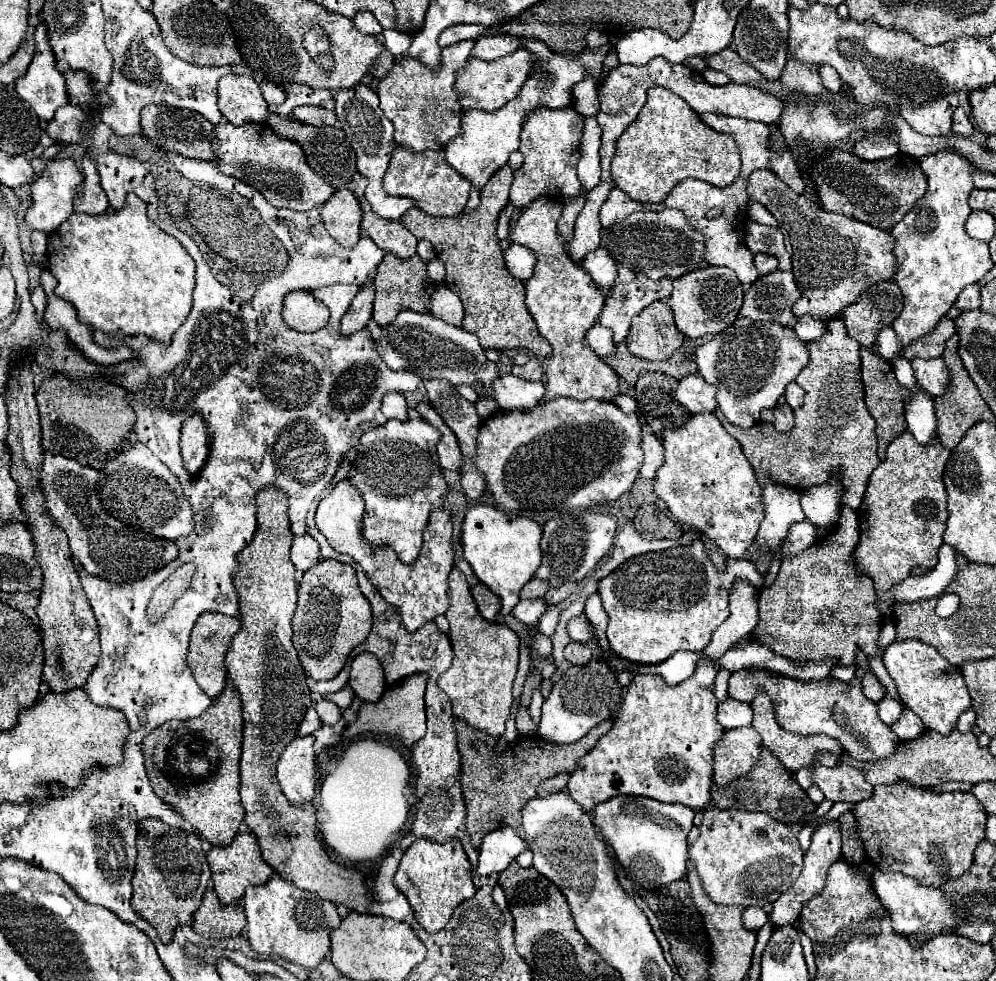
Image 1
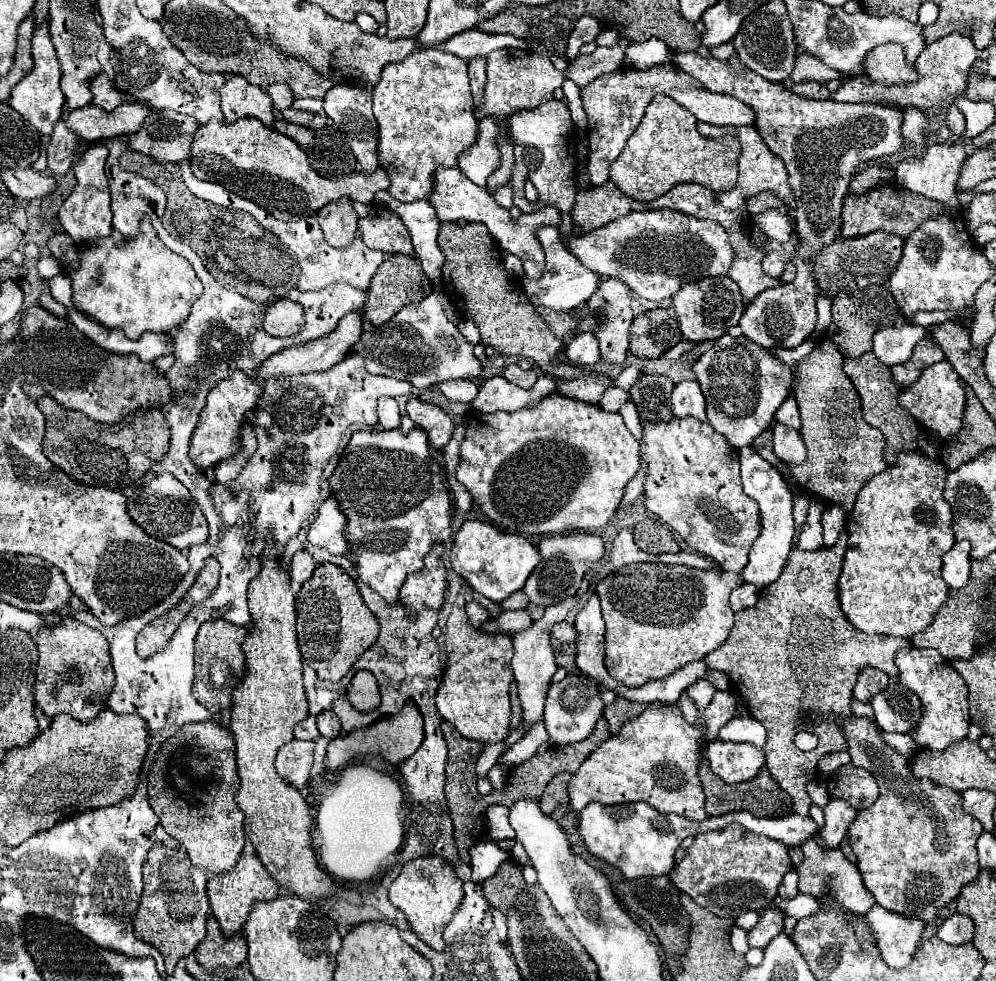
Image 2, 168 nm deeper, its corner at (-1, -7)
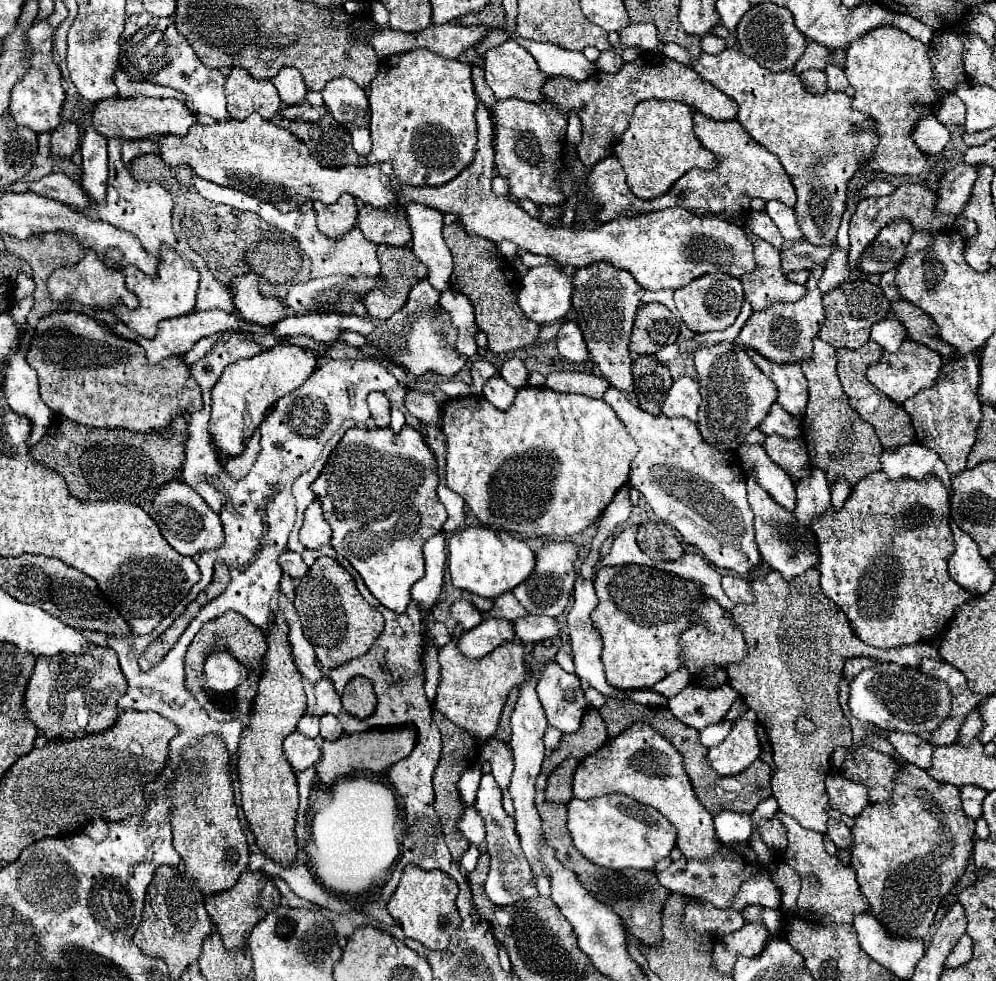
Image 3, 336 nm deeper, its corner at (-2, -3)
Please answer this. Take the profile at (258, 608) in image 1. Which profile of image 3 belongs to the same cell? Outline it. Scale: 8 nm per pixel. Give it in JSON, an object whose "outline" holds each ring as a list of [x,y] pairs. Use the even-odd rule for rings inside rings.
{"outline":[[[278,616],[272,632],[266,636],[268,654],[264,660],[264,672],[258,684],[258,696],[254,700],[248,726],[240,740],[238,752],[238,782],[240,800],[246,820],[252,826],[258,846],[276,862],[290,864],[296,856],[294,818],[298,808],[298,788],[292,766],[286,762],[282,742],[296,730],[298,720],[306,710],[306,694],[302,688],[302,676],[292,660],[292,648],[288,644],[288,626]]]}

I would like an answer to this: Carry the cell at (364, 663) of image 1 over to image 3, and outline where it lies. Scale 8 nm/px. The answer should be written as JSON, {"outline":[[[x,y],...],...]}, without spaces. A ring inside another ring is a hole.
{"outline":[[[362,676],[352,678],[342,692],[342,706],[356,718],[368,718],[376,708],[376,694],[372,684]]]}

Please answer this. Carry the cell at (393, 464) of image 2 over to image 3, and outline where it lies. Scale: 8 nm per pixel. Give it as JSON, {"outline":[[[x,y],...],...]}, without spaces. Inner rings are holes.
{"outline":[[[404,426],[398,434],[390,428],[346,430],[344,438],[328,456],[324,470],[310,486],[322,502],[324,518],[332,528],[332,548],[356,568],[376,600],[398,614],[406,612],[410,604],[410,588],[424,576],[424,542],[442,532],[442,524],[446,522],[446,510],[438,500],[436,486],[436,460],[424,442],[424,436],[412,426]]]}

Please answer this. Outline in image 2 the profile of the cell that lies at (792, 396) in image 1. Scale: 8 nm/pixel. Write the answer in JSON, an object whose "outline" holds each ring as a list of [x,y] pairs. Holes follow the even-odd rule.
{"outline":[[[787,398],[781,408],[777,410],[775,414],[775,420],[785,424],[785,426],[793,426],[795,430],[799,430],[801,426],[801,420],[799,420],[799,406],[797,406],[797,400],[795,398]]]}

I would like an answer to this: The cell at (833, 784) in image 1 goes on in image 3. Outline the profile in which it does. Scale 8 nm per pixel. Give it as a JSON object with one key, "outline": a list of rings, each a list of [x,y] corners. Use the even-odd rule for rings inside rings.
{"outline":[[[860,746],[850,752],[850,756],[840,768],[840,774],[854,782],[866,784],[870,804],[890,804],[898,768],[900,764],[894,756],[886,756],[874,748]]]}

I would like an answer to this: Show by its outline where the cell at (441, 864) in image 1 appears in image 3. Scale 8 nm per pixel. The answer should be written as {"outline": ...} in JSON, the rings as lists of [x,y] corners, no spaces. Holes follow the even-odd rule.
{"outline":[[[414,864],[406,866],[402,872],[402,880],[388,902],[388,912],[400,922],[406,938],[422,942],[430,950],[446,950],[450,942],[450,934],[458,928],[460,914],[454,904],[458,894],[458,886],[444,872],[426,872]]]}

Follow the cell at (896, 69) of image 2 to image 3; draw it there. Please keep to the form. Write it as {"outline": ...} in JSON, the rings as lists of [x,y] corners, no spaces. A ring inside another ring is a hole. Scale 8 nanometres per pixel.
{"outline":[[[878,26],[878,30],[866,32],[862,38],[854,40],[848,46],[844,74],[848,78],[848,84],[854,88],[852,108],[864,112],[874,122],[874,134],[878,136],[878,146],[872,150],[870,160],[864,162],[864,168],[858,172],[858,176],[874,172],[884,172],[892,176],[920,176],[928,172],[926,154],[910,138],[916,122],[934,116],[938,112],[938,106],[942,104],[942,98],[946,98],[946,92],[934,84],[934,66],[928,56],[928,44],[914,40],[910,34],[894,26]]]}

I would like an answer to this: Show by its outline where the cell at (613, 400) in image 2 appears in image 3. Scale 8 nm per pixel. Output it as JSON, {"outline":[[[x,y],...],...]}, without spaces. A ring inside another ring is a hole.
{"outline":[[[612,386],[606,390],[602,398],[608,406],[614,408],[618,418],[624,422],[626,430],[638,444],[638,454],[630,464],[630,484],[640,490],[650,504],[652,512],[674,530],[680,532],[686,544],[696,546],[714,566],[734,570],[738,576],[748,578],[760,564],[760,552],[754,542],[754,514],[748,506],[746,498],[746,474],[740,466],[740,458],[736,452],[720,452],[706,444],[696,428],[686,418],[666,418],[666,416],[652,416],[638,406],[634,406],[624,392],[614,390]]]}

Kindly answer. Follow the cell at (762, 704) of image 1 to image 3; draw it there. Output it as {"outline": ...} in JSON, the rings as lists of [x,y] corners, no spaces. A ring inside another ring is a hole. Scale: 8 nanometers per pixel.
{"outline":[[[770,570],[764,578],[752,580],[750,582],[752,592],[756,596],[756,602],[752,604],[738,604],[732,610],[734,622],[744,630],[744,640],[748,646],[748,656],[732,664],[728,672],[730,686],[742,696],[748,708],[752,708],[758,716],[758,722],[766,728],[770,736],[770,746],[772,746],[772,756],[774,756],[774,778],[772,778],[772,796],[778,802],[778,808],[792,818],[800,822],[802,828],[816,830],[820,834],[826,832],[826,822],[828,814],[826,808],[830,808],[828,794],[824,788],[826,774],[830,772],[830,754],[836,748],[850,748],[852,746],[852,730],[848,718],[842,714],[842,708],[838,704],[838,680],[842,676],[844,662],[848,658],[858,658],[866,656],[876,662],[894,662],[902,666],[920,666],[922,658],[934,658],[942,660],[938,650],[932,644],[912,644],[912,646],[902,646],[902,648],[890,648],[890,650],[880,650],[866,646],[860,642],[856,634],[852,634],[852,628],[848,626],[846,614],[830,602],[822,590],[820,590],[820,572],[818,570],[806,570],[806,574],[786,582],[780,574]],[[820,670],[822,680],[814,680],[814,676]],[[806,718],[810,720],[816,730],[812,734],[800,734],[796,730],[796,720]]]}

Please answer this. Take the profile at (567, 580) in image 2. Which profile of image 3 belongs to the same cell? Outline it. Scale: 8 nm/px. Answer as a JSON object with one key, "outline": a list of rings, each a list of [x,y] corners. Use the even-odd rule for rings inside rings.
{"outline":[[[572,542],[544,544],[544,548],[536,556],[536,568],[532,570],[530,578],[526,582],[522,582],[522,586],[512,590],[512,594],[528,610],[528,614],[538,614],[538,616],[544,614],[544,616],[556,618],[564,612],[564,608],[570,602],[574,582],[578,576],[574,570],[576,558],[578,558],[578,550],[576,550],[576,544],[572,544]]]}

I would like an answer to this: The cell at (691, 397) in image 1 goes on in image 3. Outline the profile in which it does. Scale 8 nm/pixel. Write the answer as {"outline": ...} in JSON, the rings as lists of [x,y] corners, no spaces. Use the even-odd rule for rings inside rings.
{"outline":[[[684,376],[672,384],[668,390],[666,402],[662,404],[662,414],[668,418],[682,416],[690,422],[698,422],[698,408],[700,408],[700,386],[696,380]]]}

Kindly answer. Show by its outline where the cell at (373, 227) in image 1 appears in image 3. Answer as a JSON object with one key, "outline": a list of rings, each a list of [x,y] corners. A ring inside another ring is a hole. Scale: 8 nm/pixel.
{"outline":[[[364,204],[358,212],[358,228],[374,244],[408,246],[412,242],[406,210],[400,204],[386,208],[372,208]]]}

